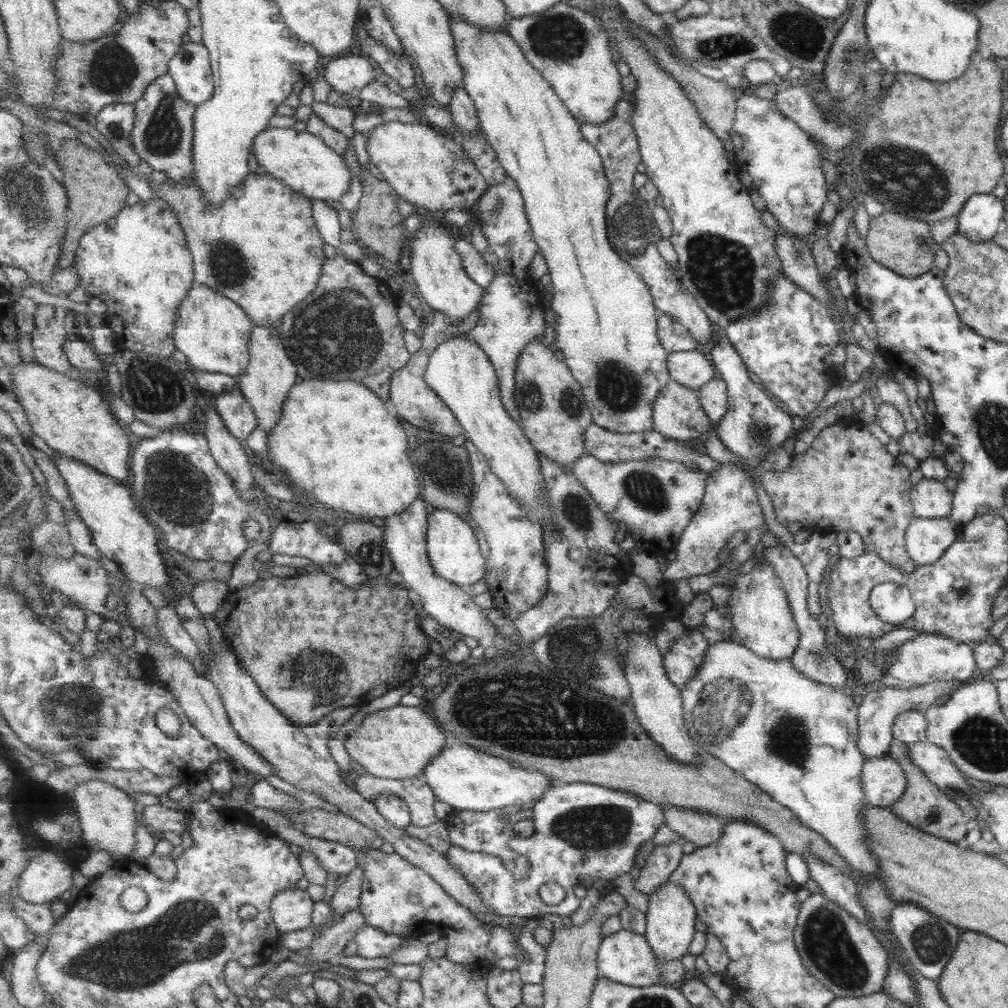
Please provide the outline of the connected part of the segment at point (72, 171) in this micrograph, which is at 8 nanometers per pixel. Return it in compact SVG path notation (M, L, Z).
M64 139L59 147L60 165L64 167L61 182L67 188L70 198L68 230L66 230L66 238L63 241L62 258L58 264L58 268L62 270L75 264L81 242L93 226L116 218L122 210L128 207L126 200L130 196L130 186L118 174L118 170L108 165L101 152L86 146L82 140Z

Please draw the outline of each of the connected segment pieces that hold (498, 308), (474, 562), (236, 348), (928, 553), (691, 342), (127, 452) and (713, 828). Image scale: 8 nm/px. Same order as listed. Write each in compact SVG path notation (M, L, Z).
M510 174L502 184L491 184L475 208L478 220L482 222L482 232L488 240L488 251L499 258L496 265L497 277L486 288L486 296L481 308L478 326L468 332L468 338L480 343L493 359L501 379L503 401L514 420L522 422L522 415L517 401L518 367L525 348L532 341L540 341L548 330L544 291L538 280L532 280L531 265L541 251L534 235L532 223L526 208L525 195L518 181Z
M436 508L429 517L429 555L438 574L462 588L471 589L487 575L488 560L482 554L474 526L454 511Z
M196 284L179 308L175 330L177 347L196 369L240 378L251 363L251 340L258 326L249 312L233 298L211 286Z
M914 517L906 527L905 549L916 566L936 562L955 541L960 526L949 517Z
M663 311L660 312L659 335L670 352L691 351L698 348L698 339L689 327Z
M37 359L32 363L14 366L16 391L29 412L34 430L57 452L79 460L96 470L127 482L133 469L129 470L132 458L132 440L121 419L106 402L106 395L99 387L83 384L67 374L52 370Z
M678 805L664 806L667 825L685 841L699 847L711 845L722 836L723 823L714 815L690 810Z

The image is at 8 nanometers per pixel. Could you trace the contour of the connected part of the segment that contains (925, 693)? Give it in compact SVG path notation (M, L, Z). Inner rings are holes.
M966 680L965 682L964 681L934 681L933 683L928 683L928 684L924 684L922 686L916 686L914 688L909 688L908 690L900 690L899 688L892 688L891 686L884 686L882 685L881 683L878 684L877 687L873 687L871 689L868 689L868 690L863 690L863 699L861 700L861 704L860 706L858 707L858 727L859 727L859 739L858 739L858 742L857 742L857 745L858 745L858 748L860 749L860 752L865 756L865 759L866 758L880 758L882 756L887 756L888 752L889 752L889 748L890 748L890 745L891 745L891 742L893 741L893 734L892 734L892 731L891 729L893 728L893 725L894 725L894 720L896 720L896 716L898 716L898 714L902 714L902 712L906 712L906 711L909 711L909 710L918 710L920 713L926 713L926 710L928 710L928 707L929 706L932 706L933 703L935 702L936 698L940 698L940 696L944 696L944 694L948 694L948 692L952 692L952 690L955 690L957 688L960 688L962 685L964 685L966 682L970 682L970 680Z

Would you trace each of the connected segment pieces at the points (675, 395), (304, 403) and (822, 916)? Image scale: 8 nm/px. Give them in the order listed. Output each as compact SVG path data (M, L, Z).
M673 381L660 393L655 402L655 429L670 438L676 438L685 443L699 442L708 436L713 427L714 423L706 414L700 391L697 389Z
M317 379L314 381L300 380L299 384L293 388L288 400L284 405L284 412L278 426L269 434L270 437L270 452L271 460L266 460L269 470L278 477L279 480L287 482L295 487L298 491L307 490L309 494L313 494L320 502L328 504L336 510L344 510L352 514L360 514L366 519L374 518L390 518L395 514L406 512L418 499L424 494L424 484L421 479L421 474L417 470L417 464L410 460L410 444L408 442L408 434L406 428L402 424L398 416L392 416L390 410L386 408L386 401L374 392L370 387L358 381L334 381L327 379Z
M812 893L804 902L801 902L795 920L793 939L806 970L837 997L858 998L881 991L889 967L887 949L875 937L875 933L870 926L854 918L849 912L826 898L822 893Z

